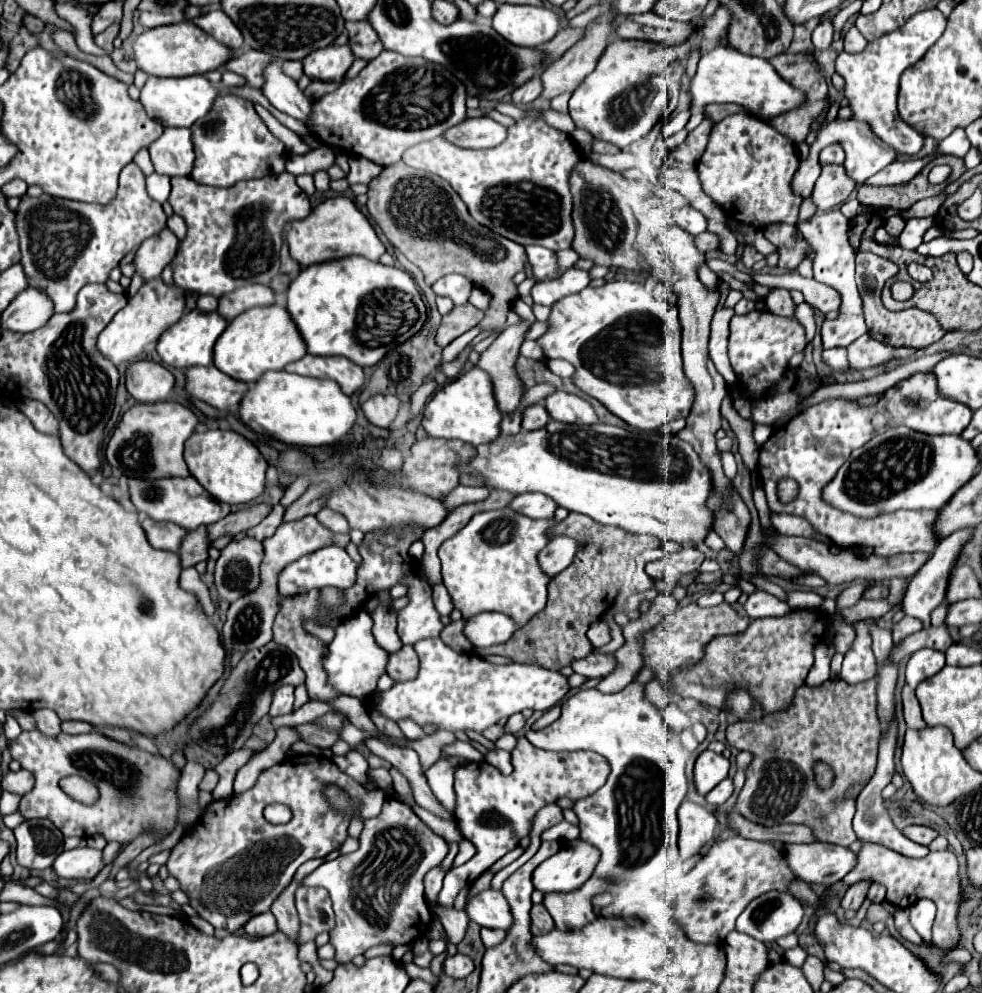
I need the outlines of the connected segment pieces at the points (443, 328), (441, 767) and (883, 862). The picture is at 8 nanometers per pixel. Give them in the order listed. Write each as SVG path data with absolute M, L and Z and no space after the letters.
M466 303L466 305L460 305L460 307L454 307L448 315L442 317L442 323L438 327L438 333L436 333L436 343L440 347L446 347L448 343L452 343L456 337L460 337L462 333L470 331L472 327L476 327L482 317L486 313L476 309L474 305Z
M452 757L452 759L438 759L428 771L428 783L432 787L432 793L436 795L436 799L440 801L440 805L444 805L444 809L448 809L450 813L454 813L456 809L456 791L454 791L454 771L456 767L460 767L464 763L464 759Z
M864 841L860 853L856 855L854 869L842 879L842 883L850 887L856 881L866 879L866 877L874 879L876 883L882 883L888 889L886 899L896 907L910 907L914 901L922 897L932 899L938 907L932 941L942 949L948 949L958 943L960 933L956 925L956 911L958 911L958 899L960 899L960 881L958 881L958 861L954 853L936 851L936 853L928 853L922 859L914 859L914 857L900 855L880 843Z

